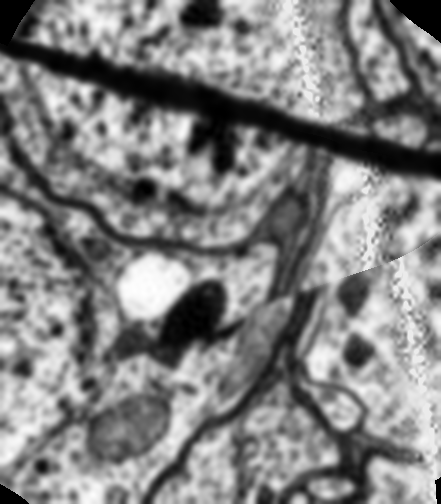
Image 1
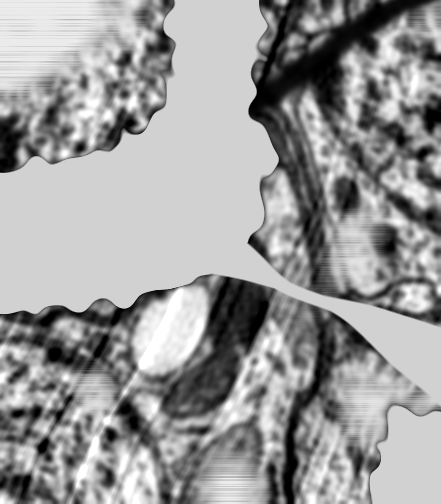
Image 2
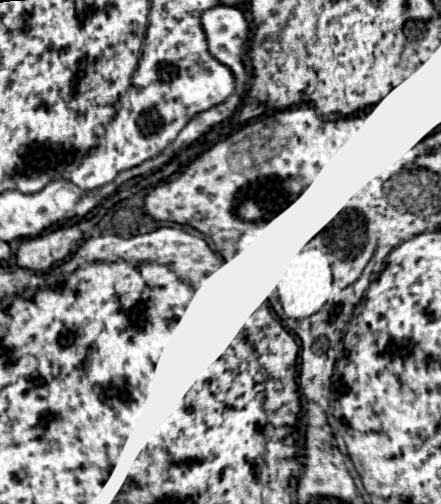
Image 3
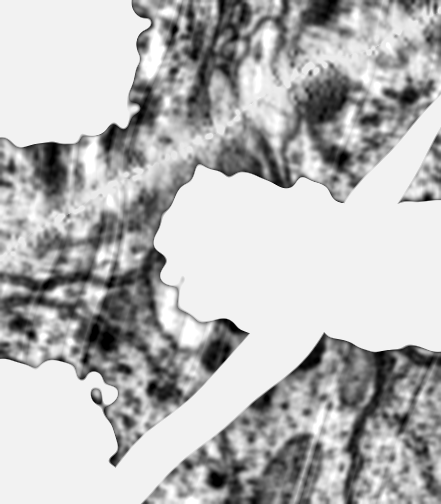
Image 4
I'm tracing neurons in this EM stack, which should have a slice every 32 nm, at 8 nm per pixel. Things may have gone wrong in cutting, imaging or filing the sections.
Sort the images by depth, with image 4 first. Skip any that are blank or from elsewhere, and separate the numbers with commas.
4, 1, 2, 3

